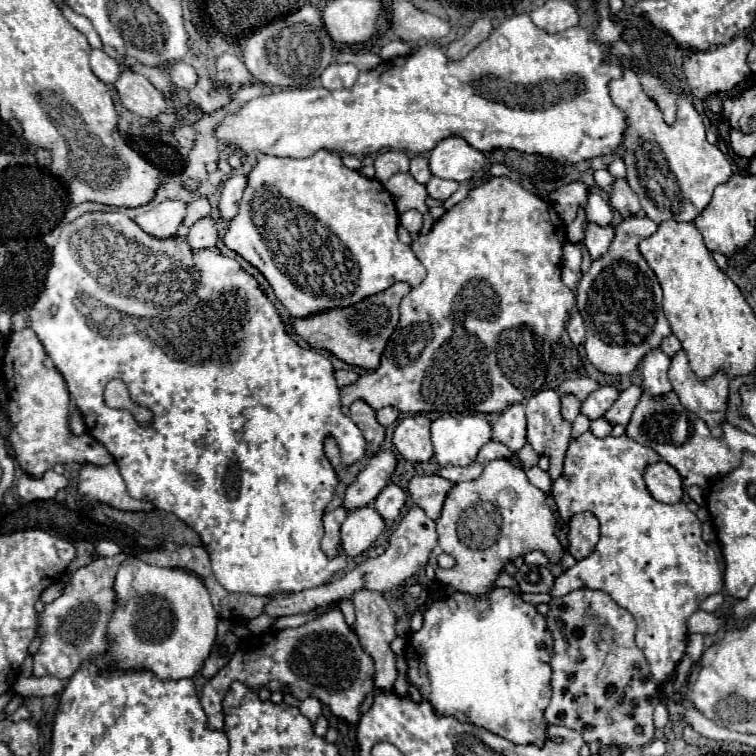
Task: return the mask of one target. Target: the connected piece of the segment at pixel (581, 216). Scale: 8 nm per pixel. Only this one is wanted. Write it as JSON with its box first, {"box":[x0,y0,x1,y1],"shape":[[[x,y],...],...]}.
{"box":[566,203,586,243],"shape":[[[584,203],[578,207],[578,215],[576,219],[566,227],[566,237],[570,243],[576,243],[576,241],[582,241],[584,239],[584,221],[586,221],[586,211],[584,211]]]}

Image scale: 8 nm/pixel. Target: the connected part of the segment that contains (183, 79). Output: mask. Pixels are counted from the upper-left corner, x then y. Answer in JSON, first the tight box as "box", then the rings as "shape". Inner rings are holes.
{"box":[164,61,198,91],"shape":[[[184,61],[172,63],[170,67],[164,67],[164,71],[166,71],[168,75],[172,75],[172,81],[174,81],[180,89],[186,89],[186,91],[192,89],[192,87],[196,85],[196,81],[198,81],[196,69],[194,69],[192,65],[184,63]]]}

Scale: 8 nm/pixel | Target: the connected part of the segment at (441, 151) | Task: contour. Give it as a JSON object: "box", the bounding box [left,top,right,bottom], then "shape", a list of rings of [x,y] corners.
{"box":[428,137,484,181],"shape":[[[448,137],[430,153],[428,165],[434,177],[450,181],[468,181],[484,169],[484,153],[468,147],[460,137]]]}

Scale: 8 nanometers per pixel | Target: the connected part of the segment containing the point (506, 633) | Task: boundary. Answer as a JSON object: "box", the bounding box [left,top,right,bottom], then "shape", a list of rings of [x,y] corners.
{"box":[406,589,552,747],"shape":[[[494,589],[480,597],[454,593],[444,601],[430,603],[422,629],[408,639],[406,681],[418,687],[422,699],[428,701],[438,715],[450,715],[460,723],[482,727],[516,745],[532,743],[542,747],[548,727],[544,723],[544,707],[550,703],[550,651],[552,635],[544,617],[512,589]]]}

